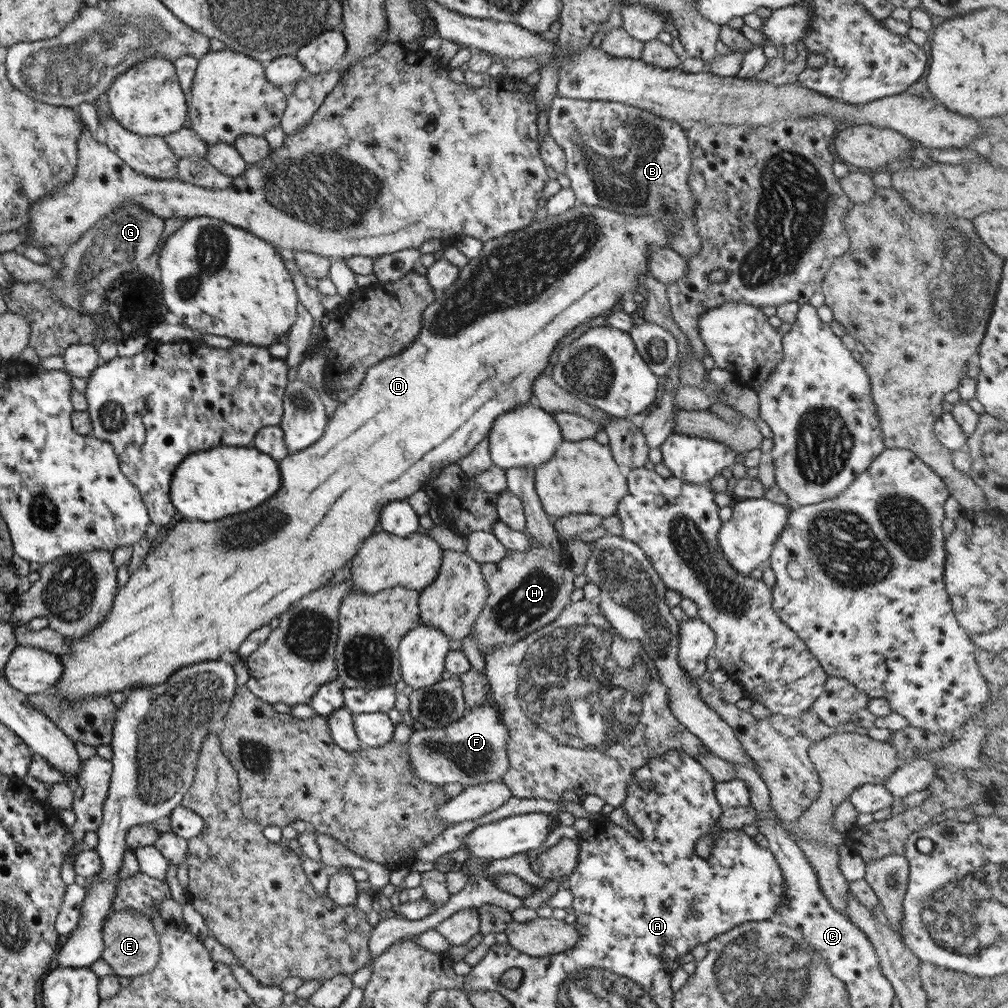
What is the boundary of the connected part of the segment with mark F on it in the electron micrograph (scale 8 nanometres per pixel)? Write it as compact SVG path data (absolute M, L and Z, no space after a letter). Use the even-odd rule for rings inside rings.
M484 703L469 708L450 724L434 728L416 727L407 740L407 758L413 774L425 783L461 784L463 787L500 780L509 768L505 750L507 728L494 706Z

